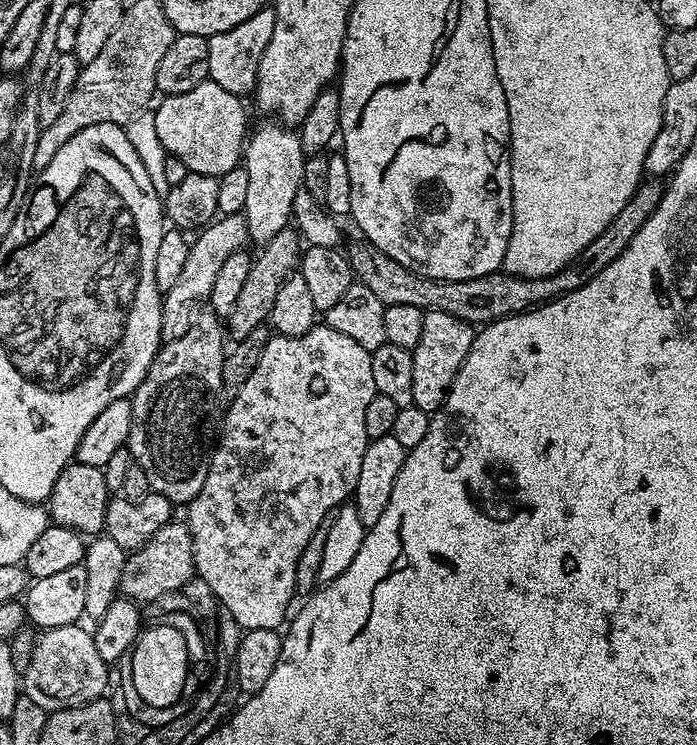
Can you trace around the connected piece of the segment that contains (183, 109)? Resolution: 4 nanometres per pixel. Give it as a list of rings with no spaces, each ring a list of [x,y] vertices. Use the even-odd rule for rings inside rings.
[[[207,79],[194,86],[194,90],[186,90],[186,94],[164,96],[161,101],[160,105],[155,105],[154,113],[158,139],[167,155],[181,159],[189,172],[217,178],[241,163],[250,132],[248,116],[244,113],[245,101],[241,97],[230,94],[230,90],[222,90],[218,82]]]

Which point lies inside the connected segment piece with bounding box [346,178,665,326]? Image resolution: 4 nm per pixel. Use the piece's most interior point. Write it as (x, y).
(478, 301)

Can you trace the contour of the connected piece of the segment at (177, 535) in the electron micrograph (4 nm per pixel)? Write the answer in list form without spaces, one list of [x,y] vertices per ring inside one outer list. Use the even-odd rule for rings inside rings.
[[[173,522],[162,526],[156,534],[140,548],[128,552],[128,560],[122,570],[119,591],[127,599],[145,606],[170,591],[183,589],[194,580],[196,563],[192,549],[192,535],[187,523]]]

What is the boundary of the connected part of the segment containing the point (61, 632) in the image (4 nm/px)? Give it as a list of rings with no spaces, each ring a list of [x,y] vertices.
[[[75,623],[70,626],[43,629],[36,637],[30,666],[26,666],[26,670],[22,673],[23,695],[29,696],[37,706],[42,706],[50,714],[63,708],[72,708],[75,704],[101,699],[108,691],[109,665],[102,662],[98,650],[95,649],[92,632],[80,627],[79,623]]]

